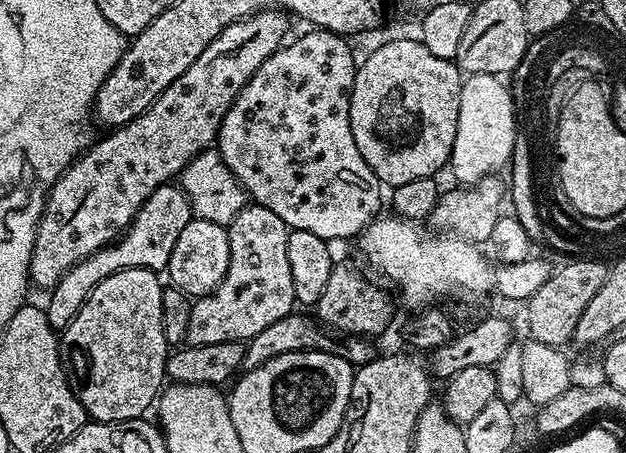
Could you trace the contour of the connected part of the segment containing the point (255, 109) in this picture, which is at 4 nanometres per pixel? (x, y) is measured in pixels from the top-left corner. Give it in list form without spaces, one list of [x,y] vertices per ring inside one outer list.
[[[309,29],[306,35],[299,36],[294,43],[286,42],[275,53],[271,53],[271,57],[267,57],[267,61],[263,61],[263,65],[259,65],[259,69],[255,69],[251,81],[247,81],[247,85],[243,85],[243,89],[239,93],[239,97],[235,97],[231,109],[227,109],[227,117],[223,117],[215,144],[221,160],[231,169],[231,173],[235,173],[235,177],[245,187],[246,194],[252,202],[263,205],[267,209],[271,209],[271,213],[283,217],[283,221],[290,229],[295,231],[307,229],[307,233],[315,233],[315,237],[323,237],[326,241],[349,239],[352,235],[353,238],[360,236],[366,225],[378,218],[379,212],[382,210],[380,207],[383,184],[371,169],[371,165],[367,165],[367,161],[363,161],[363,153],[359,153],[359,149],[355,145],[355,137],[351,133],[349,98],[359,63],[356,58],[353,60],[353,51],[349,48],[348,42],[350,43],[350,40],[346,36],[336,35],[334,31]]]

